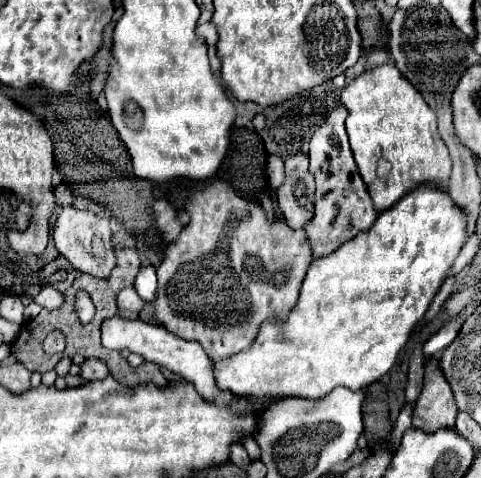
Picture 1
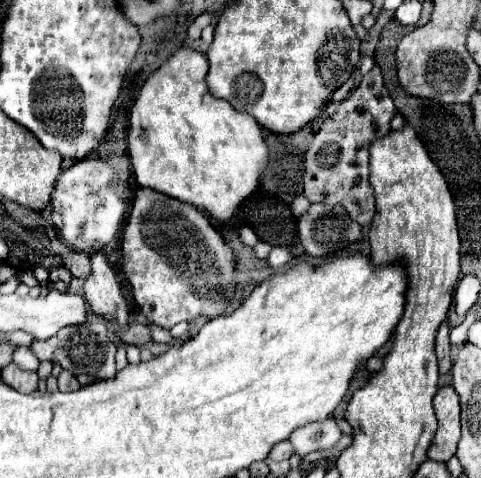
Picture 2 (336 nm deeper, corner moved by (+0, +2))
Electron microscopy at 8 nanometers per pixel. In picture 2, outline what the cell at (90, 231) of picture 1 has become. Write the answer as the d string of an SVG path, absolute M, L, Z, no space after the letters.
M100 252L90 256L90 264L92 272L84 282L84 298L88 300L90 310L100 316L114 316L122 326L126 326L128 302L122 294L118 272Z

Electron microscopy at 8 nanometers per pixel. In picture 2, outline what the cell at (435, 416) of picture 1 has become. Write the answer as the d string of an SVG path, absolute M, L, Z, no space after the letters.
M452 386L438 388L434 396L434 410L438 430L428 448L428 458L448 462L456 454L456 444L460 440L460 402Z

